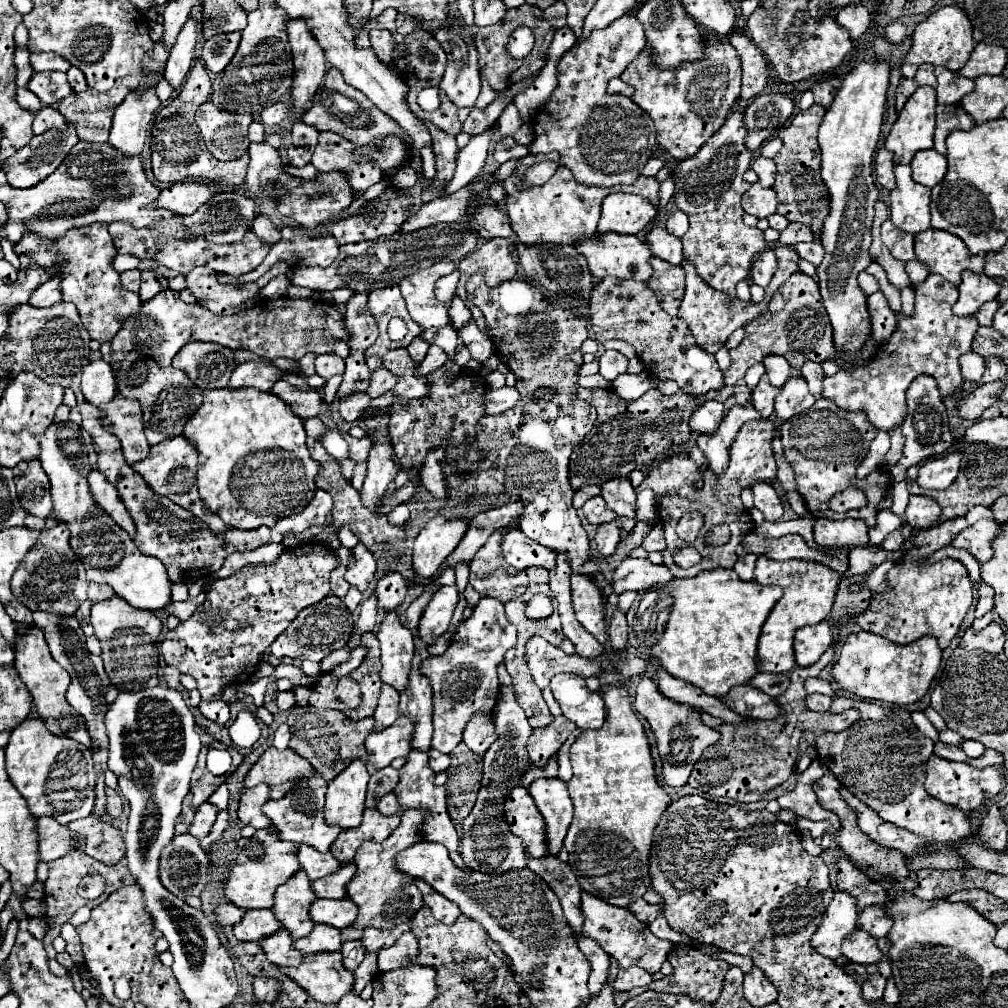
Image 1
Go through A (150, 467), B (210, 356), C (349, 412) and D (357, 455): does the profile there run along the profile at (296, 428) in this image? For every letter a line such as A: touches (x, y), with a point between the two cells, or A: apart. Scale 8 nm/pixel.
A: touches (197, 485)
B: touches (215, 388)
C: apart
D: apart

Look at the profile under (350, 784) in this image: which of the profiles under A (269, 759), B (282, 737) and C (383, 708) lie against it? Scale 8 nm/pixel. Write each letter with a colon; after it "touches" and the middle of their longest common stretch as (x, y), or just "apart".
A: apart
B: apart
C: apart

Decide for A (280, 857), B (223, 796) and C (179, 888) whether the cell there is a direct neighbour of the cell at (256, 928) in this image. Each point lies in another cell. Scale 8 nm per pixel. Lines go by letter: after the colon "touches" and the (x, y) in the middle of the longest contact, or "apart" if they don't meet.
A: touches (258, 908)
B: apart
C: apart

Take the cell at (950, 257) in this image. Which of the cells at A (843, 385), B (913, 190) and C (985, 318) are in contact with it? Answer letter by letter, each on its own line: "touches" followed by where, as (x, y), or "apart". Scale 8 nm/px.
A: touches (944, 279)
B: touches (923, 230)
C: apart

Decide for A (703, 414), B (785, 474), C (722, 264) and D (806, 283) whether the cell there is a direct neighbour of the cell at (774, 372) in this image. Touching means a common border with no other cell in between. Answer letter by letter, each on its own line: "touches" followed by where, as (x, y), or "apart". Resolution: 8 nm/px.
A: apart
B: apart
C: apart
D: touches (782, 356)

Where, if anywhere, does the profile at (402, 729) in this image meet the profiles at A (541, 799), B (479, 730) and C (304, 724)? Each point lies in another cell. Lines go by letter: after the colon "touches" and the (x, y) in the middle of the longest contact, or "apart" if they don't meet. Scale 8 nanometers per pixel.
A: apart
B: apart
C: touches (364, 746)

